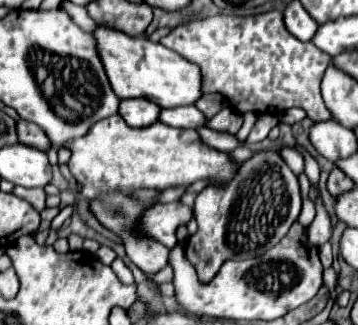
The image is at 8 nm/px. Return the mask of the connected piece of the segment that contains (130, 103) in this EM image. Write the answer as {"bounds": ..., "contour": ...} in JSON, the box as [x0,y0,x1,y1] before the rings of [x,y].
{"bounds":[120,99,162,127],"contour":[[[122,99],[120,101],[120,115],[130,127],[150,127],[150,123],[158,121],[162,109],[150,103],[148,99]]]}

